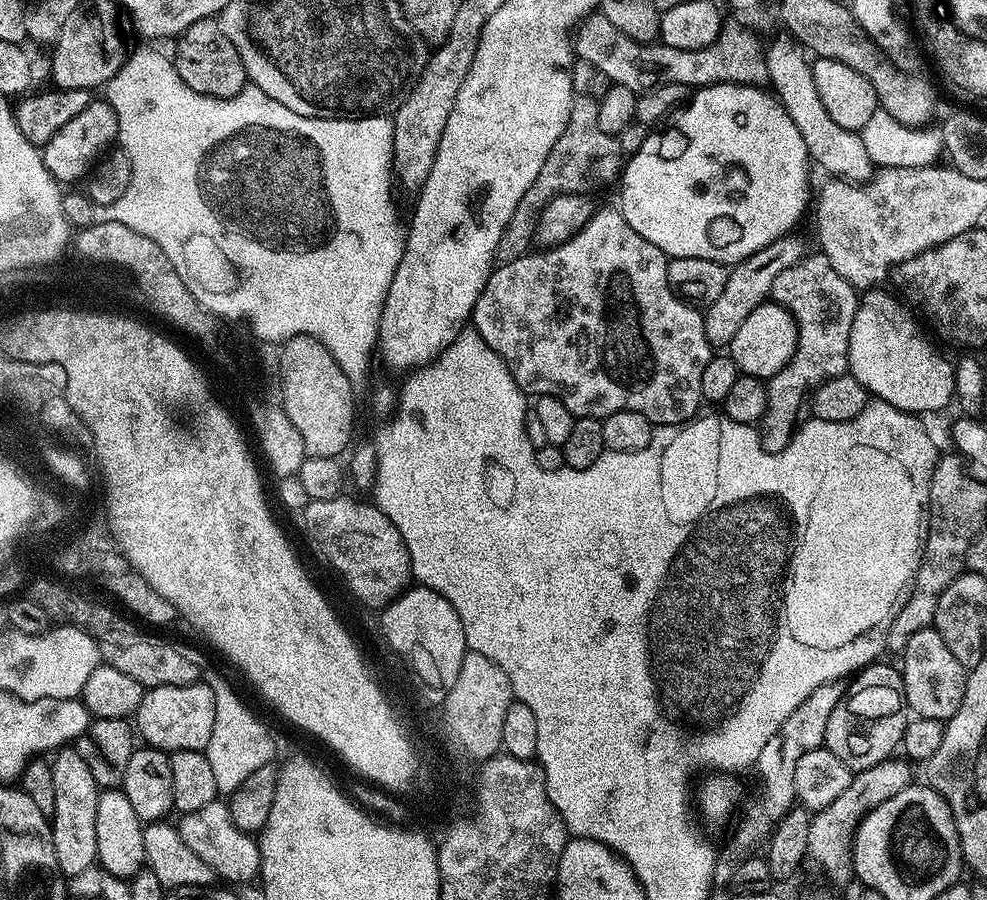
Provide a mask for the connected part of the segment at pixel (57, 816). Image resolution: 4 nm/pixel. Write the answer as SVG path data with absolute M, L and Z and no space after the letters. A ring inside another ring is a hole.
M75 747L60 748L50 765L55 791L55 812L51 821L54 850L59 868L67 877L73 878L97 861L97 802L100 787L94 782L89 766Z

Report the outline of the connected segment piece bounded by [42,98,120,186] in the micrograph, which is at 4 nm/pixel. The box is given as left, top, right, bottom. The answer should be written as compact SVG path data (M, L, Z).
M94 98L86 106L86 110L80 111L50 142L42 145L42 155L46 170L64 186L72 186L75 180L83 181L94 165L117 143L120 131L118 130L118 118L107 99Z

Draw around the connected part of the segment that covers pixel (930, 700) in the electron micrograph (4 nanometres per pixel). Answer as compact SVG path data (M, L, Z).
M933 627L918 630L918 634L914 634L910 642L906 642L902 659L904 698L907 707L922 718L934 718L941 722L950 719L962 702L966 669L958 662L958 658L954 658L954 654L950 654L946 642L942 642L942 634L938 634Z

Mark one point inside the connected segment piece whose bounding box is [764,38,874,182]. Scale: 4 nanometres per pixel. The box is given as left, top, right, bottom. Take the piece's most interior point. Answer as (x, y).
(840, 151)

